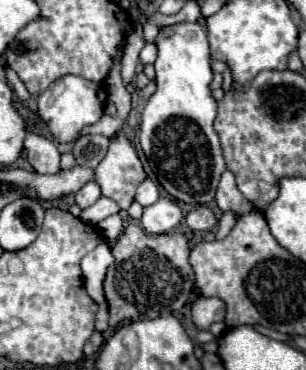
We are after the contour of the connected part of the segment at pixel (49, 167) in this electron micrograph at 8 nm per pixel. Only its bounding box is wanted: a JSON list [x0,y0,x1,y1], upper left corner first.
[23,130,61,174]

